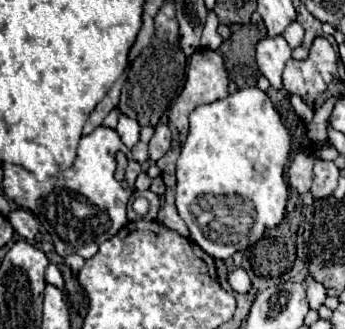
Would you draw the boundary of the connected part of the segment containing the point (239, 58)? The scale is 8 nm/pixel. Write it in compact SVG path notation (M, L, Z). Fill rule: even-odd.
M231 24L231 36L221 44L221 56L225 60L225 70L229 80L233 80L239 88L255 86L261 76L255 62L255 44L267 36L265 24Z

